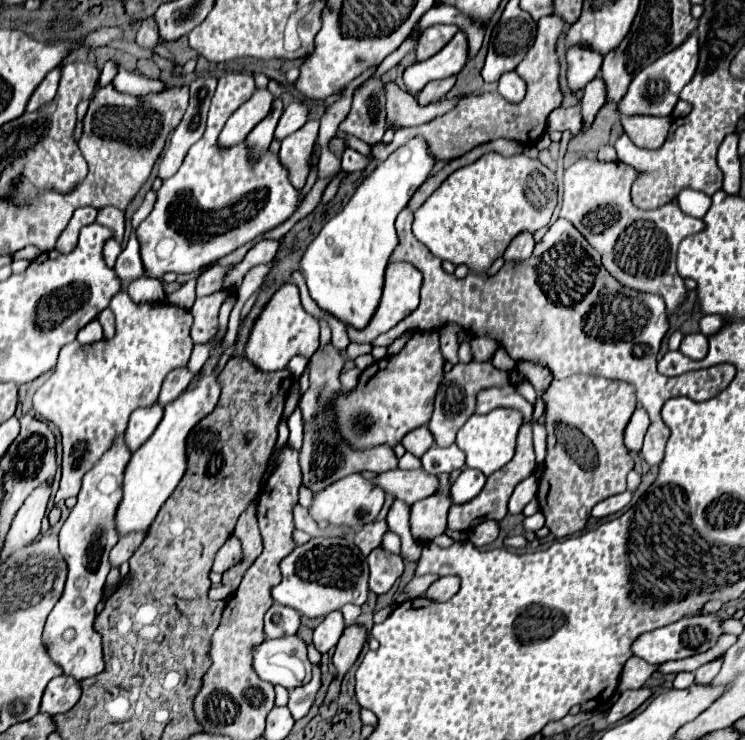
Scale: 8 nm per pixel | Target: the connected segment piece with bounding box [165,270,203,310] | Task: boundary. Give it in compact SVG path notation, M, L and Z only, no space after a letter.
M200 270L195 274L195 278L191 278L189 282L185 282L183 286L181 286L181 290L177 290L177 292L173 292L173 294L169 294L167 298L165 298L165 302L169 302L169 304L175 304L175 306L181 306L181 308L191 308L191 304L195 302L195 286L197 286L197 279L201 276L203 272Z

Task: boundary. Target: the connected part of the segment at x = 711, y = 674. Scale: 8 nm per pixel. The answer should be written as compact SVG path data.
M723 656L717 658L717 660L711 660L707 664L703 664L697 672L695 672L695 682L711 682L719 670L721 670L721 664L723 664Z

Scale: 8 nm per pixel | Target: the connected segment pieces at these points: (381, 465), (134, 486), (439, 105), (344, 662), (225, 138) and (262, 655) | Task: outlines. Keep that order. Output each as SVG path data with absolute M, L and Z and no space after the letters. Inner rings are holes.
M331 344L325 350L317 350L311 356L311 384L309 390L301 398L301 412L303 412L303 448L301 448L301 468L303 468L303 484L307 484L313 492L323 490L327 484L333 484L335 480L341 480L347 474L355 472L387 472L397 470L399 458L395 456L391 446L379 446L363 452L353 452L339 440L339 436L333 436L333 416L331 416L331 396L333 392L341 392L339 372L343 370L343 358L339 350L335 350ZM325 358L325 360L323 360Z
M217 346L211 352L211 358L205 362L203 376L201 376L197 388L191 392L183 392L177 400L167 404L165 416L163 416L159 428L153 432L153 436L147 440L147 444L143 444L143 448L139 448L139 452L135 452L131 456L131 460L125 468L125 476L123 476L123 498L115 512L115 526L117 526L119 536L127 536L133 532L145 532L151 526L151 522L155 520L159 508L165 504L165 500L171 496L171 492L179 484L179 480L187 468L187 464L185 464L187 434L203 416L207 416L215 408L215 404L219 400L219 384L213 374L219 354L221 354L221 346Z
M393 80L391 82L383 82L385 88L385 96L387 96L387 126L389 128L401 128L401 126L421 126L425 122L431 122L431 118L437 118L445 112L451 110L451 106L457 104L457 100L461 100L461 96L455 98L443 98L439 102L429 104L427 108L419 108L419 104L405 94Z
M347 626L341 640L337 642L337 648L335 648L335 654L333 654L333 666L337 668L337 674L335 674L335 680L331 682L329 690L327 690L327 696L325 696L325 704L333 702L337 696L339 696L339 688L341 688L341 682L343 682L343 676L349 672L349 668L357 662L357 656L361 652L365 644L365 628L363 626Z
M255 90L255 94L227 120L217 140L219 148L231 148L241 144L247 134L267 116L267 112L271 110L271 100L273 96L269 94L269 90Z
M299 634L265 638L251 650L253 668L261 680L281 684L287 690L293 690L299 684L307 684L307 680L311 680L307 644Z

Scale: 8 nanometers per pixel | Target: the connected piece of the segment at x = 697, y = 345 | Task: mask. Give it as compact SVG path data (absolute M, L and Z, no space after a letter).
M697 332L697 334L687 334L681 342L679 348L687 358L691 360L701 360L707 354L707 336Z

